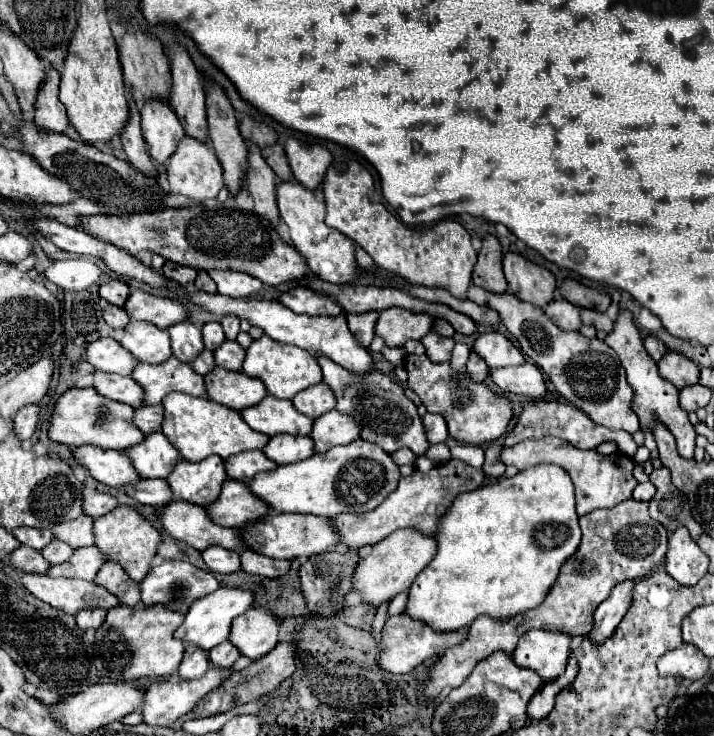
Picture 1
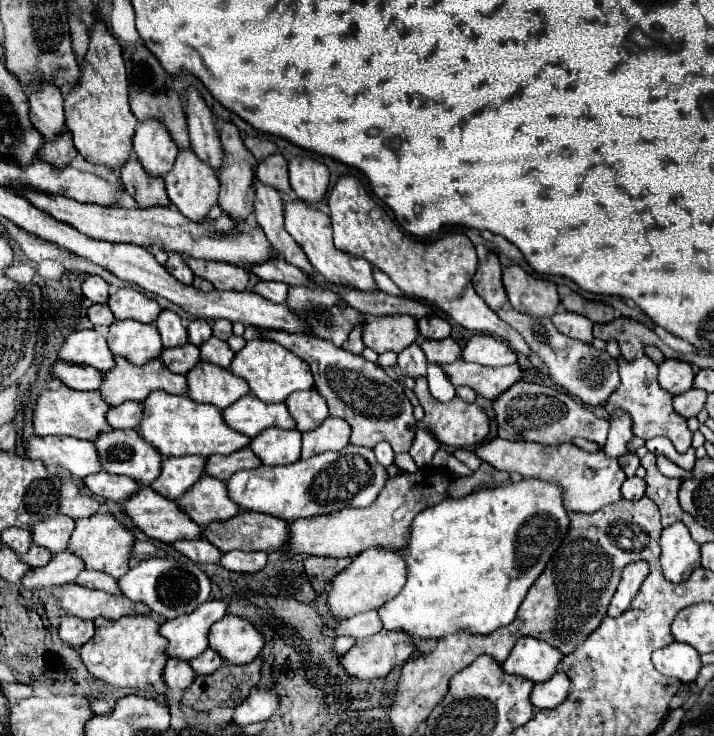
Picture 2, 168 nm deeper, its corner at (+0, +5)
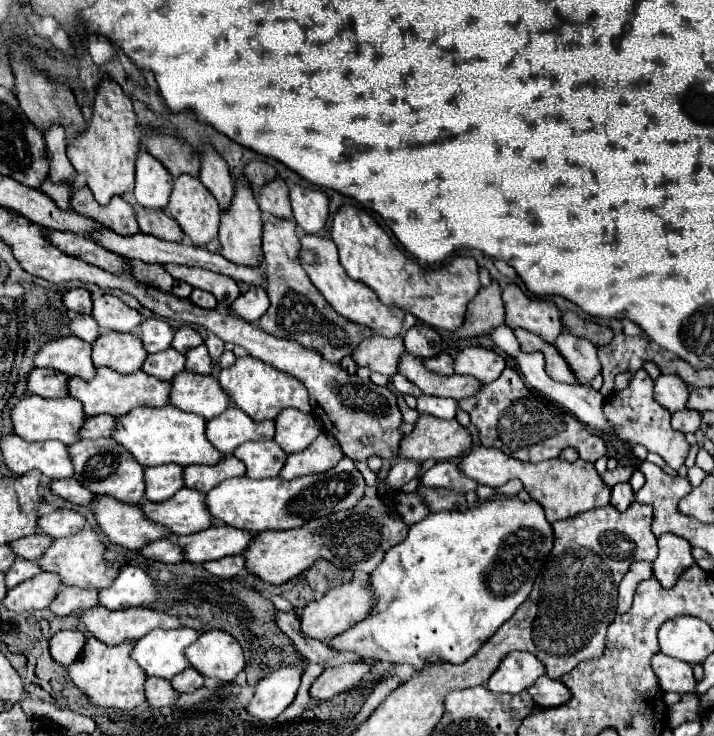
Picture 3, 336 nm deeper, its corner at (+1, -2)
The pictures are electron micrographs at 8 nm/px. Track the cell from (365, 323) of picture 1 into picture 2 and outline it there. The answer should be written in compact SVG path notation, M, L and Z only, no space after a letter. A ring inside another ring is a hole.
M357 323L351 333L349 333L349 339L343 343L343 349L351 351L351 353L361 353L365 349L365 343L363 343L363 323Z

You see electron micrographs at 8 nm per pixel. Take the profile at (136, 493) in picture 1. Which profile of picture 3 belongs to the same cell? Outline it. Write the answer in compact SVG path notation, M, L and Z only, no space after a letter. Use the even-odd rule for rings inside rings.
M72 478L52 480L50 482L50 490L52 490L52 494L56 494L56 496L60 496L64 500L70 500L74 504L82 504L82 506L88 506L90 500L96 498L96 496L92 496L92 492L88 492L88 488L82 488Z

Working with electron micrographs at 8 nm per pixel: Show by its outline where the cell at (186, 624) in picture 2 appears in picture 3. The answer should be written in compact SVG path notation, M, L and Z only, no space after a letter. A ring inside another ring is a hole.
M192 628L176 630L152 630L140 640L136 640L134 650L130 652L132 660L140 664L144 674L170 680L188 668L184 648L198 638L198 632Z

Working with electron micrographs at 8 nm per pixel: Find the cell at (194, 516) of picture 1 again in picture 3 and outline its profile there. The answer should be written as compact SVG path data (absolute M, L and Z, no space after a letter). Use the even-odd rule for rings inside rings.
M96 496L96 500L90 502L90 510L108 540L126 550L140 550L144 544L170 534L164 532L160 524L156 526L150 520L144 520L138 506L120 504L110 496Z

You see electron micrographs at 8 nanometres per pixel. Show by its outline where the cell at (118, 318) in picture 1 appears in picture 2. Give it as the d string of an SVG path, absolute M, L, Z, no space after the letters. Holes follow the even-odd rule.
M93 305L93 307L89 307L87 315L89 315L89 321L93 321L93 325L107 325L109 327L115 323L115 317L113 317L109 305Z

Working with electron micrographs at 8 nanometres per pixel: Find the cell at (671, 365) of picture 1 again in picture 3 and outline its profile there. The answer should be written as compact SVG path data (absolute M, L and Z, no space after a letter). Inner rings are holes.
M660 374L658 380L656 380L656 386L654 386L654 400L668 408L668 412L680 412L686 408L686 402L688 402L688 386L678 378L678 376L672 376L672 374Z

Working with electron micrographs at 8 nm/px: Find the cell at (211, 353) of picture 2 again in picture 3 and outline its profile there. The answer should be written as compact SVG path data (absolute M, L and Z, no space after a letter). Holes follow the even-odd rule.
M204 344L186 352L186 370L196 372L196 374L212 374L214 372L208 350Z

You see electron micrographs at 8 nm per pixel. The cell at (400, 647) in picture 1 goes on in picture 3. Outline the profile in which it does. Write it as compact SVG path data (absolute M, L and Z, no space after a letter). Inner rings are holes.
M344 664L344 668L328 668L310 686L310 696L316 700L328 700L340 692L346 692L348 688L354 688L364 672L368 672L366 664Z

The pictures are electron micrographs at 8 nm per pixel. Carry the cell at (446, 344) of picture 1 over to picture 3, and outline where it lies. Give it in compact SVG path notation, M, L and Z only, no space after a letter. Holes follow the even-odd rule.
M438 354L432 360L424 360L424 366L436 374L444 374L444 376L452 376L454 368L452 368L452 358L448 354Z

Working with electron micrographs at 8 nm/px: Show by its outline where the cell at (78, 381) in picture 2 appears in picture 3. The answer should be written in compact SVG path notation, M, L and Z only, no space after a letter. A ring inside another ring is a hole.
M32 368L26 378L28 394L42 398L64 398L68 394L64 392L64 384L68 384L68 378L52 368Z

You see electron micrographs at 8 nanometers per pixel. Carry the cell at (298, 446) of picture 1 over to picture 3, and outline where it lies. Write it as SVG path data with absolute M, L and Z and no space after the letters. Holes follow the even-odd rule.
M274 440L246 442L234 450L234 456L244 462L248 478L272 478L284 466L286 454Z

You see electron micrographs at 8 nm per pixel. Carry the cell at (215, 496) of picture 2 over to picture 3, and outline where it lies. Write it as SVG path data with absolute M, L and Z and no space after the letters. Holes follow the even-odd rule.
M180 488L170 500L160 504L142 500L140 510L148 520L168 528L176 536L194 534L212 526L212 516L204 508L204 494L192 492L190 488Z

